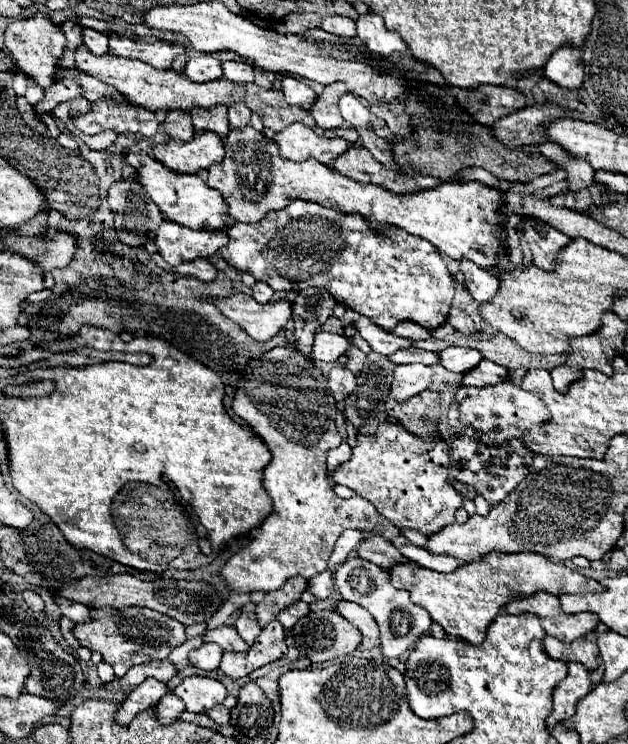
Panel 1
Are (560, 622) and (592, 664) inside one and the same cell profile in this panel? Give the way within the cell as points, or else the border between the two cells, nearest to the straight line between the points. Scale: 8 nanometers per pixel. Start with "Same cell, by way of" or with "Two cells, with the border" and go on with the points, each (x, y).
Two cells, with the border (547, 635), (555, 637), (555, 639), (558, 639), (563, 643), (570, 643), (576, 641), (577, 639), (588, 636), (590, 632), (595, 632)

